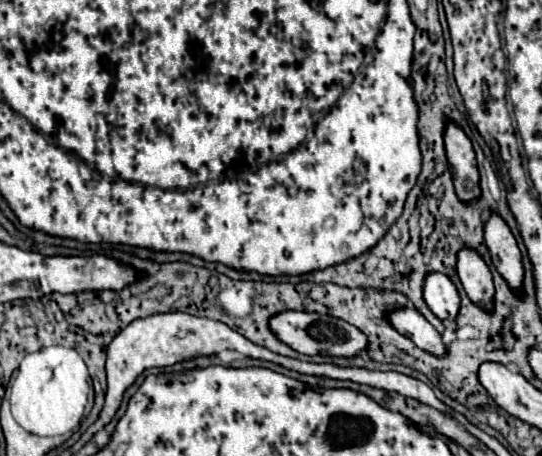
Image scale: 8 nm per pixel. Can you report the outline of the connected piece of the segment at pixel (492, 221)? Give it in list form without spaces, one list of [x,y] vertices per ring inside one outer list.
[[[491,211],[489,219],[485,221],[485,245],[491,253],[495,269],[507,279],[507,283],[511,283],[511,287],[519,287],[523,281],[521,251],[507,223],[499,217],[497,211]]]

